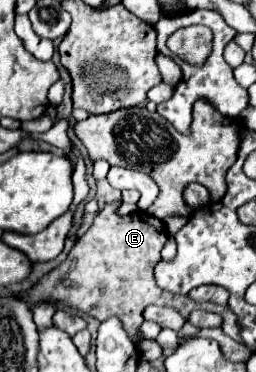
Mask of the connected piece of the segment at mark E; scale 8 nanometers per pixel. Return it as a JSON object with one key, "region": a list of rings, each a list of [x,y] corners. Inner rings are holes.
{"region":[[[107,204],[99,214],[95,216],[91,228],[75,242],[69,256],[61,262],[61,266],[53,268],[41,280],[17,294],[23,302],[29,306],[35,306],[39,302],[53,302],[63,304],[67,308],[81,310],[99,322],[105,322],[111,316],[121,318],[125,332],[131,336],[131,340],[137,344],[137,328],[143,322],[143,310],[149,304],[157,306],[171,306],[175,308],[183,318],[189,318],[193,310],[209,310],[223,316],[222,330],[233,340],[239,340],[239,326],[237,316],[231,314],[227,306],[211,304],[211,302],[193,302],[189,296],[175,296],[171,292],[165,292],[157,288],[153,278],[153,266],[159,260],[161,248],[167,242],[167,230],[163,220],[147,214],[147,212],[133,212],[129,216],[117,216],[115,214],[117,204]]]}

